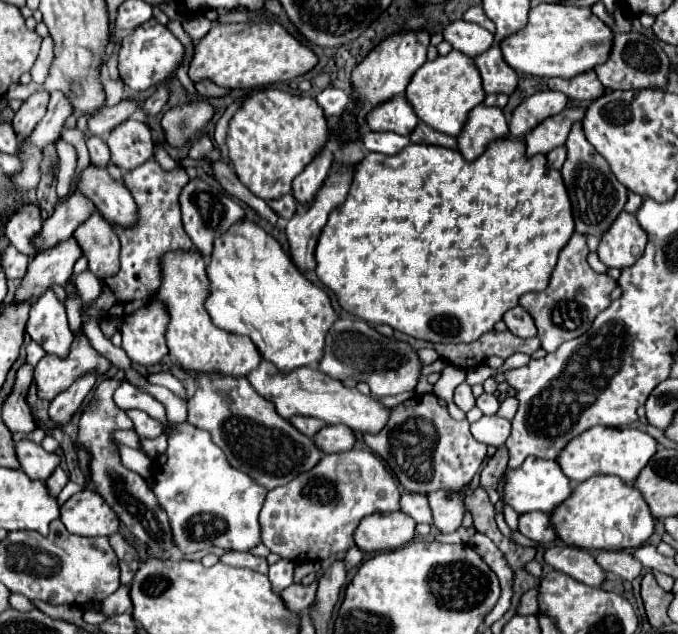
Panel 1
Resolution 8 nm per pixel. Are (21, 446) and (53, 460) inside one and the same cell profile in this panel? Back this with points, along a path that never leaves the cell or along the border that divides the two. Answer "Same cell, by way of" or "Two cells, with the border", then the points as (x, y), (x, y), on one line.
Same cell, by way of (38, 451)

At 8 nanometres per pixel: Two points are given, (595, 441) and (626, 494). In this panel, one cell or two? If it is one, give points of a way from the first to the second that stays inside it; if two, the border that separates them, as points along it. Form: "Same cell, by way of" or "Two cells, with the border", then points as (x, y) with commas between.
Two cells, with the border (573, 485), (583, 483), (583, 481), (587, 481), (587, 479), (590, 479), (594, 476), (605, 476), (610, 474), (620, 477), (625, 483), (633, 484)

